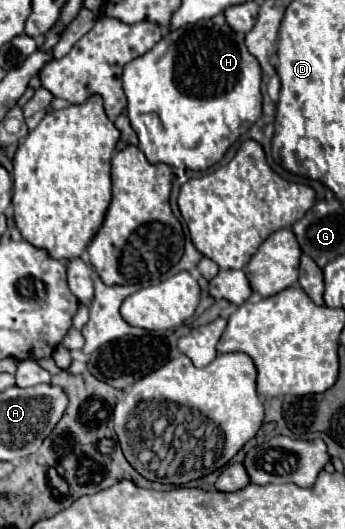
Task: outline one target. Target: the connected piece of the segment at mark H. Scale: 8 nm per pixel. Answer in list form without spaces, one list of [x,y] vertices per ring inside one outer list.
[[[212,20],[164,32],[162,40],[150,52],[132,60],[124,68],[122,82],[128,98],[130,124],[138,134],[140,150],[150,164],[164,162],[168,166],[178,166],[178,162],[182,162],[190,170],[206,170],[220,162],[240,134],[262,116],[262,70],[258,60],[248,52],[242,34],[234,32],[228,24],[218,26]]]

